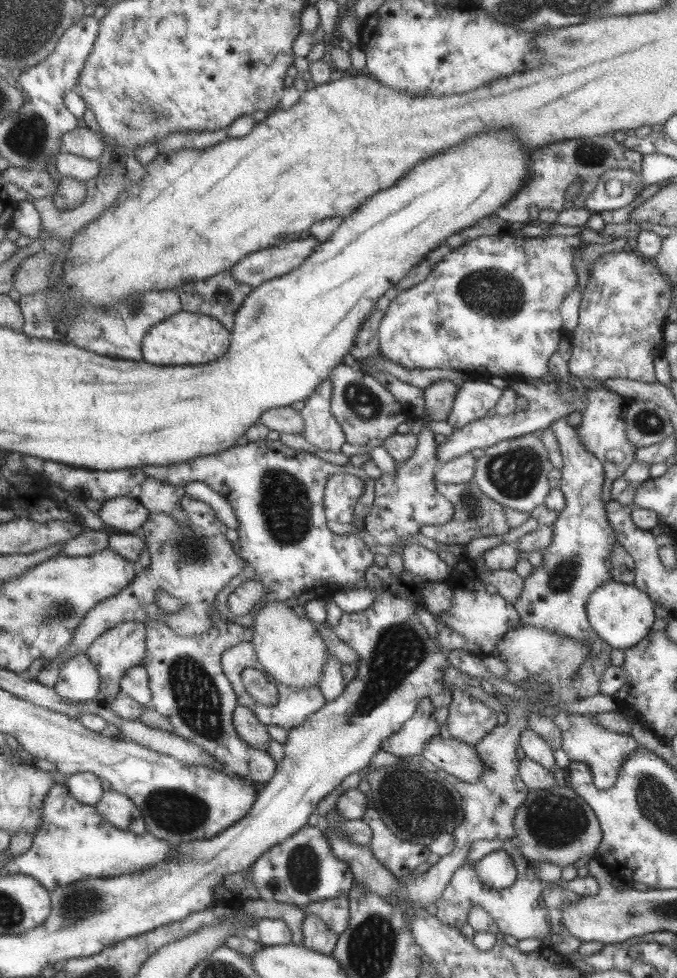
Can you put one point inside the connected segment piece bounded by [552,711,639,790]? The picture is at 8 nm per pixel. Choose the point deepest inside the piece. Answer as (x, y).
(584, 740)

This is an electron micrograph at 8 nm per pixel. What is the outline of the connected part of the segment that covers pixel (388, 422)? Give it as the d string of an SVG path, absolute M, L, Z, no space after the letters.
M342 363L331 371L329 380L333 384L331 411L340 422L346 443L367 448L383 446L392 434L397 433L399 424L406 422L400 402L370 374Z

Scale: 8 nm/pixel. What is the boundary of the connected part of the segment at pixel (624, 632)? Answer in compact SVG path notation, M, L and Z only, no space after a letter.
M614 579L600 584L592 592L586 605L588 620L594 632L612 648L620 650L636 646L653 630L655 602L645 592L633 585L623 584Z

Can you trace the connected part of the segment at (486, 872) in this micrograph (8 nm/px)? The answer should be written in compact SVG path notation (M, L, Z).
M502 850L474 862L474 869L484 884L498 890L512 886L517 878L517 868L513 859L508 852Z

